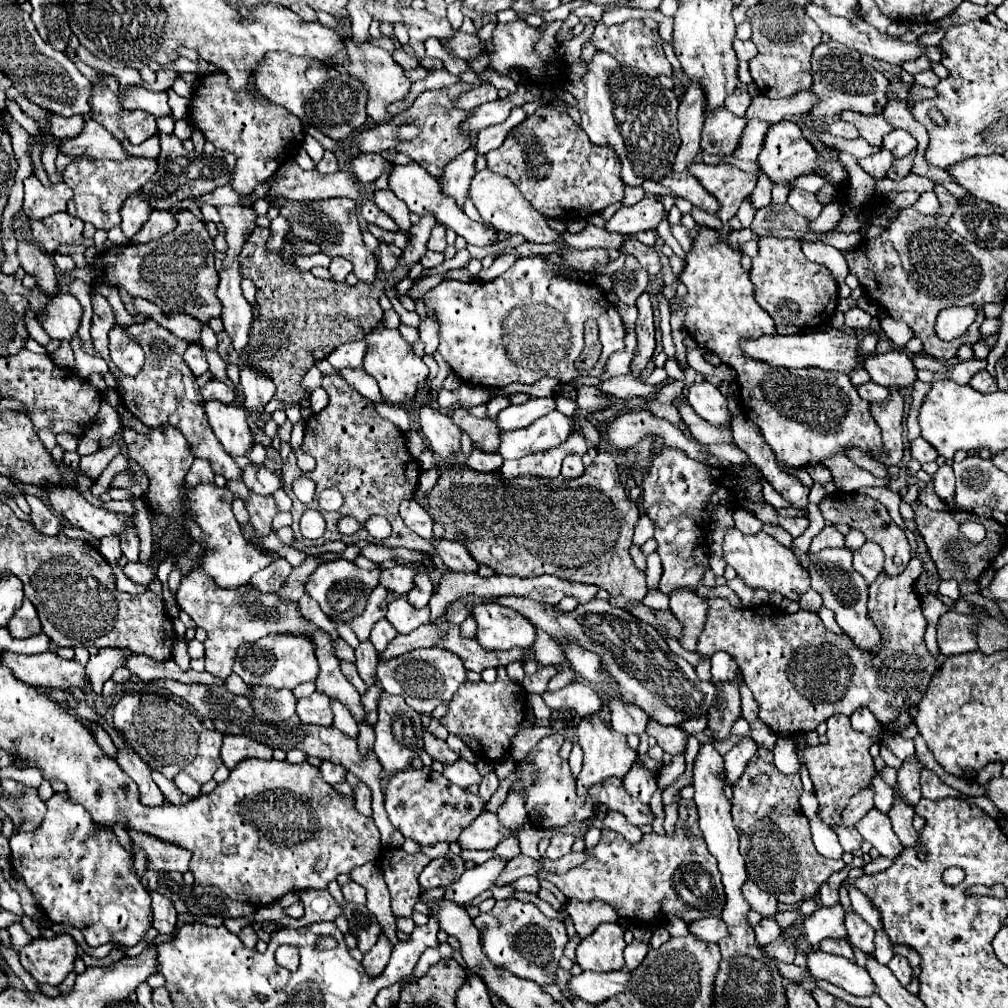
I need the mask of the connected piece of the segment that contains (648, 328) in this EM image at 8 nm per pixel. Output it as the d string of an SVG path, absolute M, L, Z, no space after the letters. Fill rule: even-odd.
M643 292L637 300L639 308L639 320L637 320L637 340L639 340L639 350L637 356L633 358L631 372L641 374L645 364L651 360L655 352L655 324L653 324L653 302L647 292Z

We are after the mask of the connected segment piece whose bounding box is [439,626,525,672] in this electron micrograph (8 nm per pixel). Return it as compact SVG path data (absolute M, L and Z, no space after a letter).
M449 626L443 642L439 648L447 648L465 662L467 670L473 672L483 672L485 668L499 668L507 666L511 662L523 662L525 660L525 650L523 648L511 648L511 652L487 652L485 648L479 648L475 640L465 640L459 634L459 626Z

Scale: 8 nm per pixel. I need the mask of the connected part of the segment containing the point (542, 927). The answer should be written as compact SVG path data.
M505 898L499 900L491 912L479 914L473 920L473 924L481 932L483 952L493 964L507 968L519 978L533 980L539 986L555 984L557 964L567 944L567 932L561 920L547 918L537 910L535 904L525 904L515 898Z

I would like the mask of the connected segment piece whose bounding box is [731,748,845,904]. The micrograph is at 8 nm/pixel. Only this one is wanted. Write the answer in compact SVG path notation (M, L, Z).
M759 748L755 756L751 758L751 764L747 764L743 776L739 778L739 784L733 788L733 824L739 832L739 850L747 864L749 878L763 890L773 894L781 904L797 904L801 900L813 898L819 890L819 886L833 874L845 868L843 860L829 860L821 856L809 834L809 822L801 810L799 796L803 794L799 774L783 774L773 764L773 750Z

